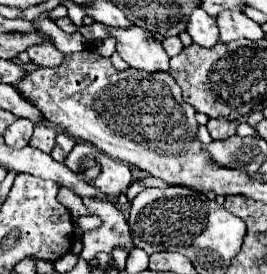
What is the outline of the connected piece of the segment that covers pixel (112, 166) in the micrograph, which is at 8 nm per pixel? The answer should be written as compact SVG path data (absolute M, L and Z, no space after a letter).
M77 143L65 159L65 165L81 181L99 187L111 197L127 193L131 185L131 169L125 163L111 159L109 155L87 143Z

